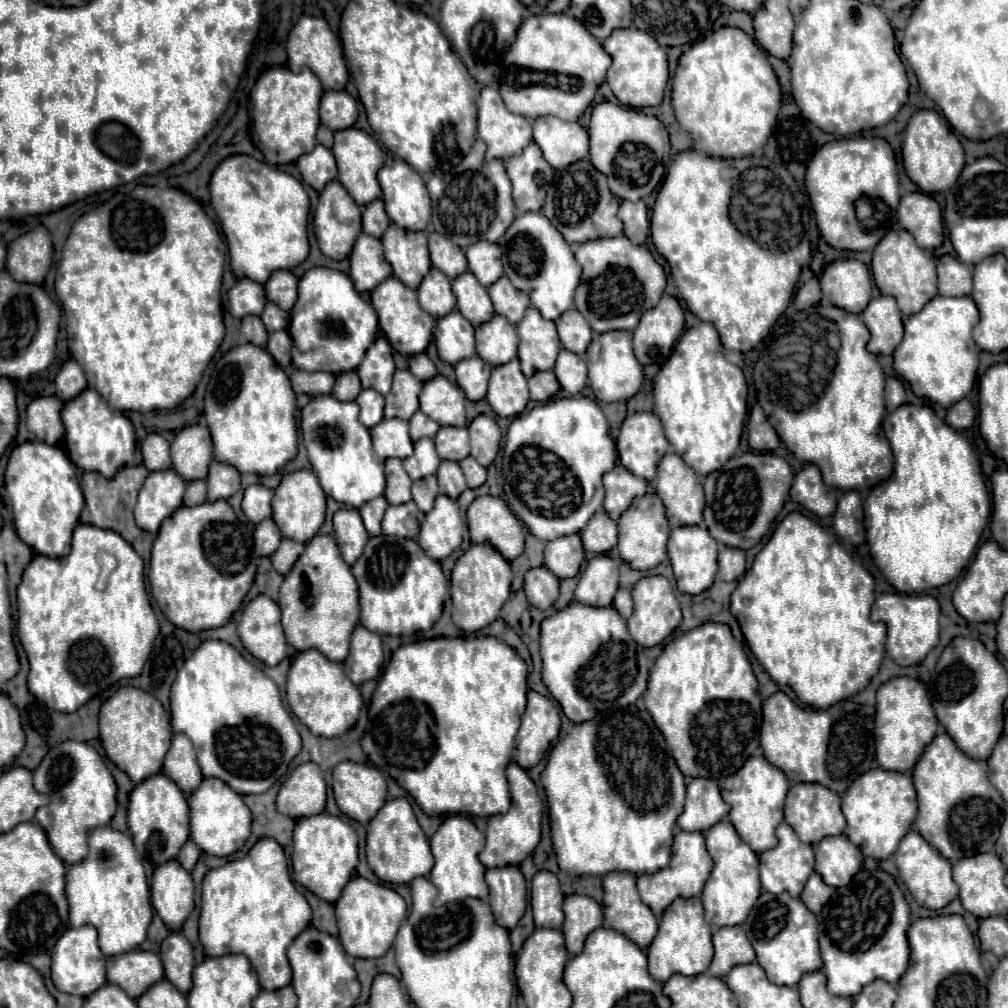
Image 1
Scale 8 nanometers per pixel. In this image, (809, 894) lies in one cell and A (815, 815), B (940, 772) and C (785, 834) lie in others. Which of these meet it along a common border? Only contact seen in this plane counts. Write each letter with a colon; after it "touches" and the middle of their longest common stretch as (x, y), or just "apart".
A: apart
B: apart
C: touches (805, 883)

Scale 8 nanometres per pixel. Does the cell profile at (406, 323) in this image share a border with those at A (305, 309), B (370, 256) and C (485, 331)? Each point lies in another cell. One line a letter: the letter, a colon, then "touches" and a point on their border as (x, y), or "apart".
A: touches (376, 315)
B: touches (381, 282)
C: apart

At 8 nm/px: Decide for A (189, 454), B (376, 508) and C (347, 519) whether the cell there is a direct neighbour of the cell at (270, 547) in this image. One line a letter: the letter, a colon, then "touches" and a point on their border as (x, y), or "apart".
A: apart
B: apart
C: apart

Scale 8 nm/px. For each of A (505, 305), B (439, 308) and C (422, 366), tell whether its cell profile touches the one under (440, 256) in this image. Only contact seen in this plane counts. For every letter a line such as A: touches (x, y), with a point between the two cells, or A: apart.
A: apart
B: touches (442, 272)
C: apart

